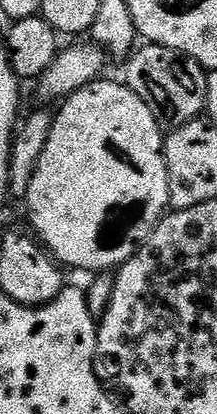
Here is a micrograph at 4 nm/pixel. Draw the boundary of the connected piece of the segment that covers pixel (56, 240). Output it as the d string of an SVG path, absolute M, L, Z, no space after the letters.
M107 77L87 83L59 107L52 120L50 141L46 141L42 161L34 169L34 181L30 181L26 206L32 218L31 230L65 268L111 272L136 255L169 210L165 136L152 110L123 82L111 83Z

